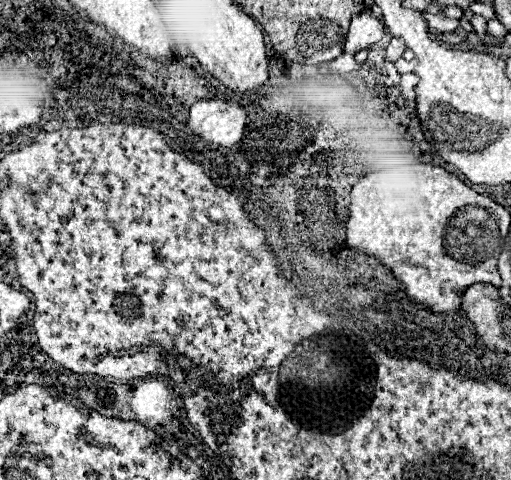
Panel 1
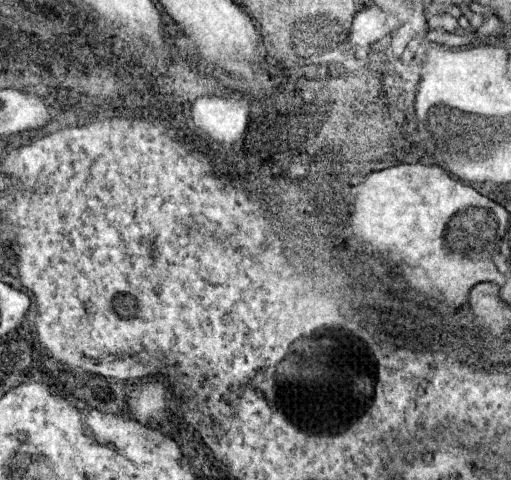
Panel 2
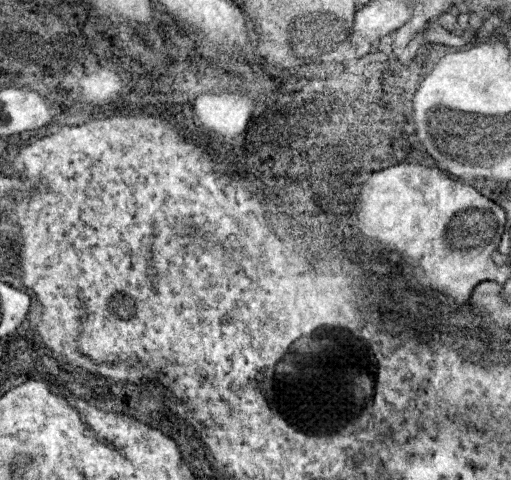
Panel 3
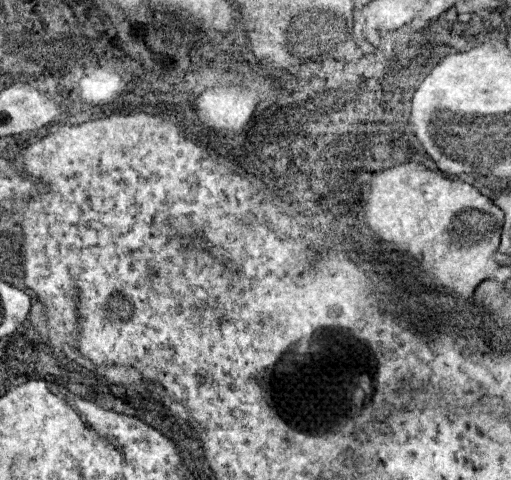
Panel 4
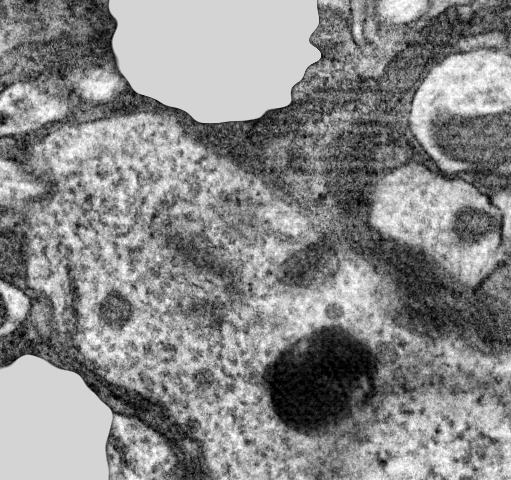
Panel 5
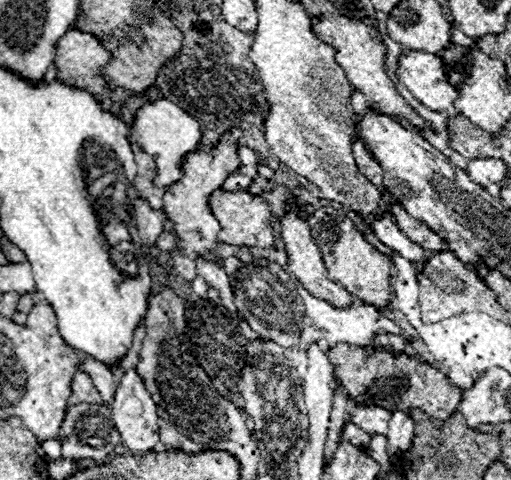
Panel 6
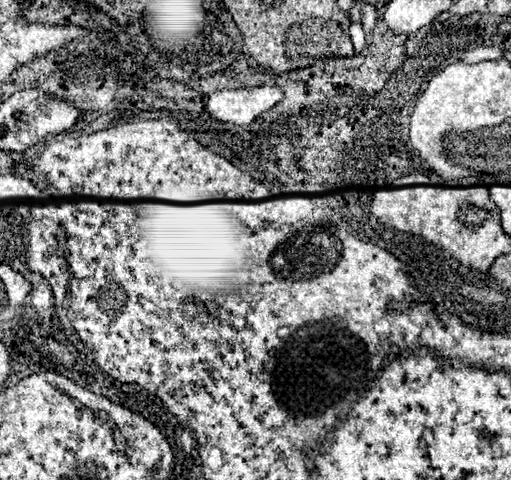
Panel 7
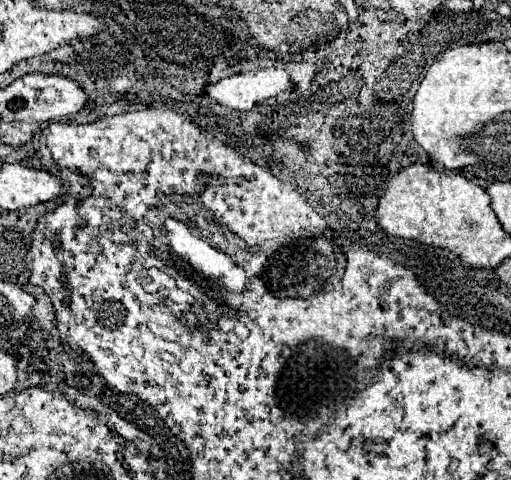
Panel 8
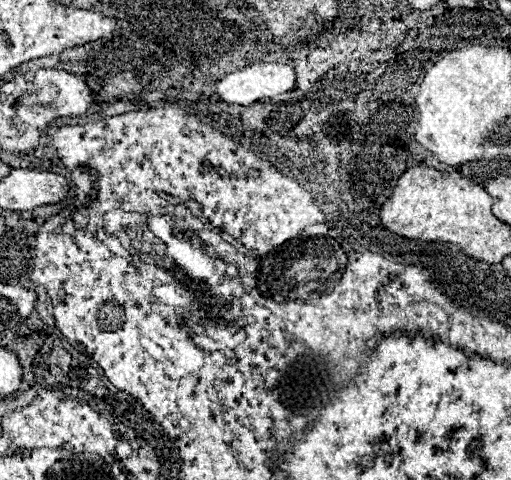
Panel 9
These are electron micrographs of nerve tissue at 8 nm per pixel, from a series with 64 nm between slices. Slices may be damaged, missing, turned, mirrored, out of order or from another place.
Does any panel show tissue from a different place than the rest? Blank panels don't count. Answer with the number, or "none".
6

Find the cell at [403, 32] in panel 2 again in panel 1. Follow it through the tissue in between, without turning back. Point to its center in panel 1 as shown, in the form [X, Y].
[397, 48]

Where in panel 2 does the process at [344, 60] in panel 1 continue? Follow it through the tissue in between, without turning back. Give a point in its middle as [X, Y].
[352, 64]

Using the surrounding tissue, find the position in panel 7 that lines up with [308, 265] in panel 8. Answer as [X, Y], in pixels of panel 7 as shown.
[307, 252]

